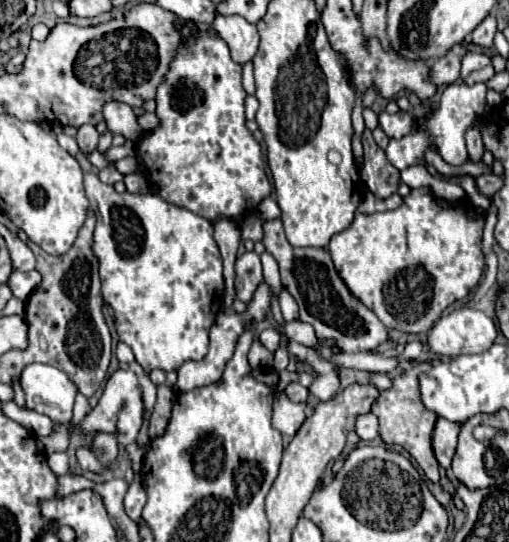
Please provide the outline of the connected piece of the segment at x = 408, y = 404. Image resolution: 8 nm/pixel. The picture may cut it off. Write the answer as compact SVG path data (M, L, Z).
M421 363L421 365L413 365L413 369L409 369L405 375L395 377L393 379L393 387L389 391L381 391L379 399L375 401L375 405L371 407L371 413L377 415L379 419L379 435L387 445L401 445L403 449L407 449L415 461L419 463L419 467L425 471L425 475L439 483L439 463L433 455L433 447L431 447L431 433L435 427L435 413L431 413L421 401L419 401L419 373L429 369L431 363Z

